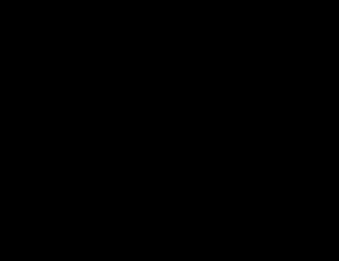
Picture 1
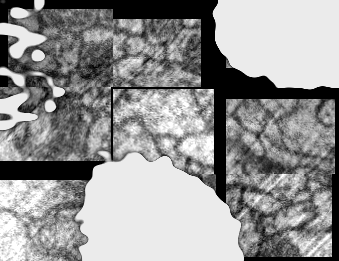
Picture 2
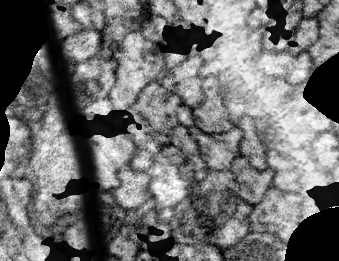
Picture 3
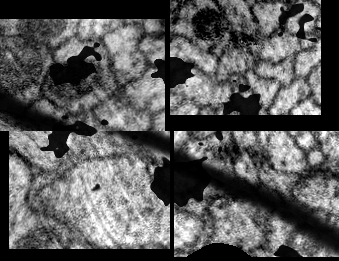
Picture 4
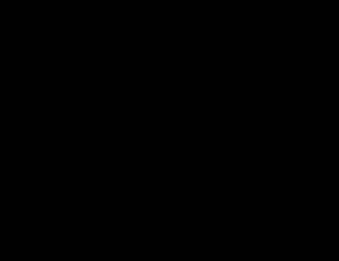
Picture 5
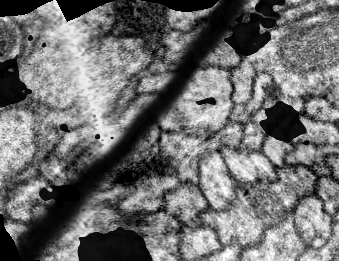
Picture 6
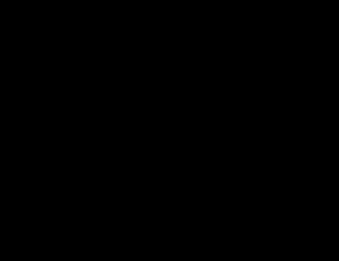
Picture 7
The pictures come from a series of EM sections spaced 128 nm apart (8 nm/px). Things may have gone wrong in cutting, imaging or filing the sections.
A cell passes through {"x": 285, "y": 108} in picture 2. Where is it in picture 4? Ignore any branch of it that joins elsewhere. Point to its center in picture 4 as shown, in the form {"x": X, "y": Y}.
{"x": 266, "y": 95}

